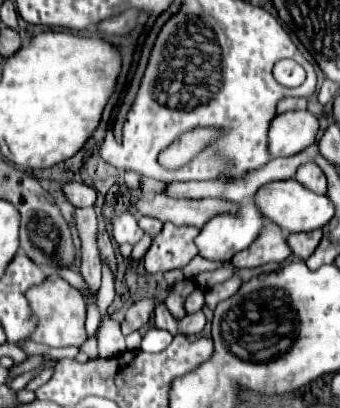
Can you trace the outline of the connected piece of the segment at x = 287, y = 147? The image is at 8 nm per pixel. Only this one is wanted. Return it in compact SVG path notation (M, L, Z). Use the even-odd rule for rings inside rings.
M287 111L277 115L269 127L269 153L271 157L291 157L311 143L315 143L319 131L317 117L303 111Z

